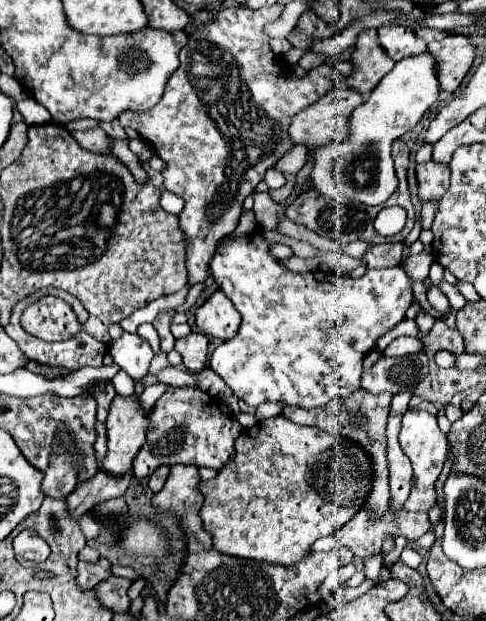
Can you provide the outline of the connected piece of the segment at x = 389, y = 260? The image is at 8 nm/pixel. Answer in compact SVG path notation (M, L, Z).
M387 242L387 244L377 244L371 246L365 256L363 264L367 268L389 268L389 266L399 266L401 264L401 254L403 252L403 242Z

